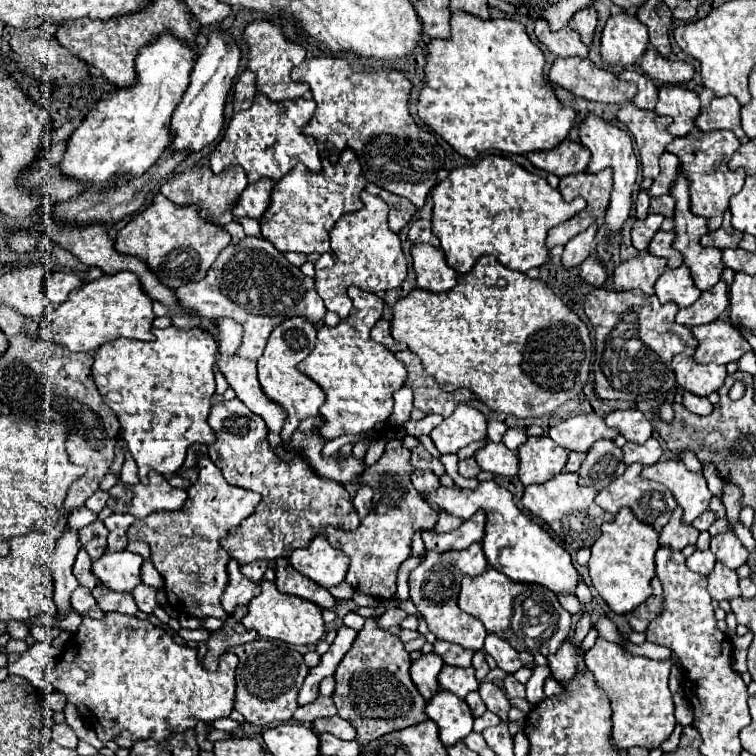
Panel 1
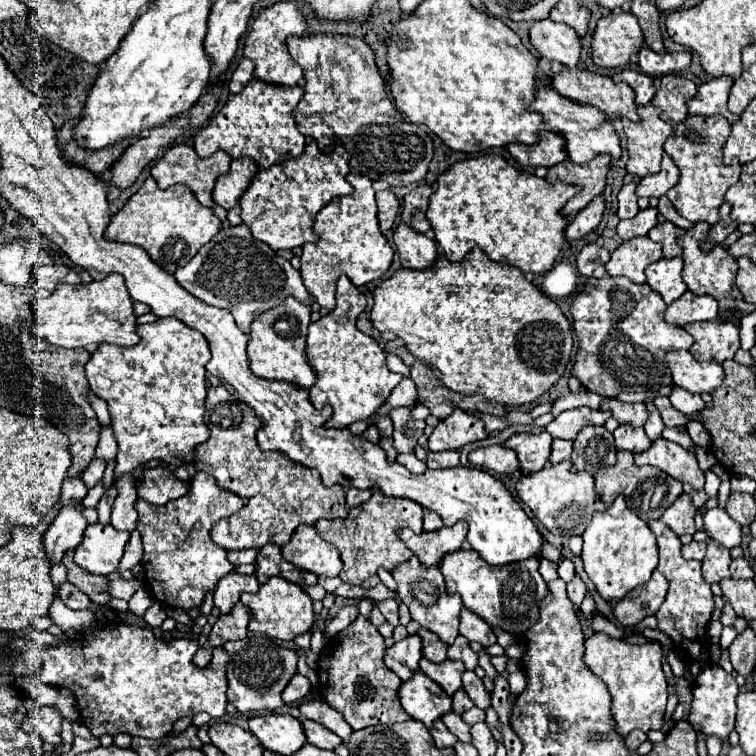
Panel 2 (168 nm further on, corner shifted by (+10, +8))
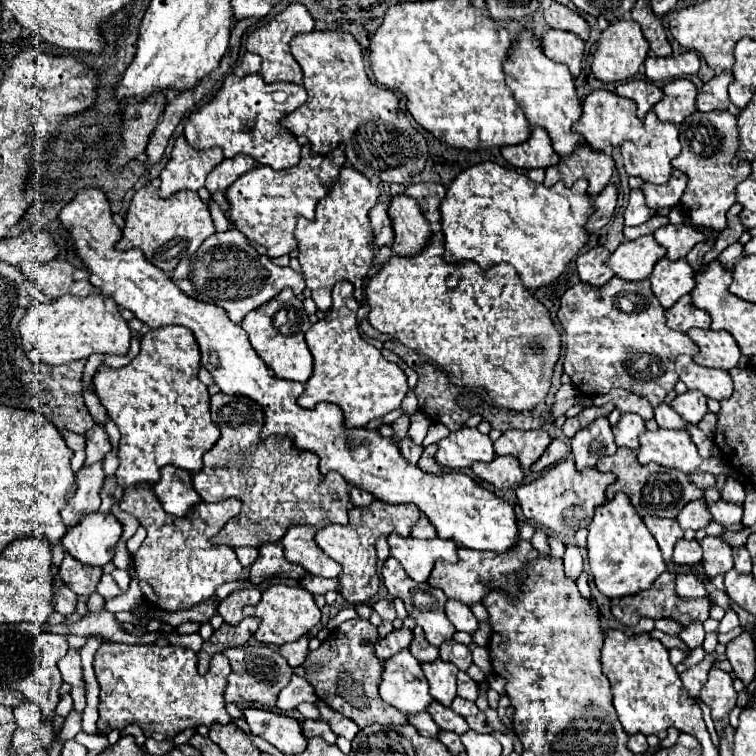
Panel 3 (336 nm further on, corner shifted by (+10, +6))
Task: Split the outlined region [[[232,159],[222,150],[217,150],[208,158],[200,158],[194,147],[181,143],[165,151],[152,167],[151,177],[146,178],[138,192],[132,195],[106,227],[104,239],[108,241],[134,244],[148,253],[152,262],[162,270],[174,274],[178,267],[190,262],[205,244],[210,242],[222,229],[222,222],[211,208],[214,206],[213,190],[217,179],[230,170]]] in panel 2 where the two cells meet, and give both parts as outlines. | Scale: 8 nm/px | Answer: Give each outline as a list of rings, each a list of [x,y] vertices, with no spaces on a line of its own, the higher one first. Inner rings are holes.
[[[181,143],[165,151],[164,155],[152,167],[151,177],[157,183],[160,189],[170,188],[175,185],[185,185],[194,193],[202,206],[212,208],[214,206],[213,190],[217,179],[230,170],[232,159],[230,155],[222,150],[217,150],[208,158],[200,158],[194,147]]]
[[[148,177],[138,192],[132,195],[106,227],[104,239],[134,244],[148,253],[152,262],[174,274],[178,267],[190,262],[205,244],[222,229],[222,222],[211,208],[202,206],[192,190],[185,185],[160,189],[154,178]]]

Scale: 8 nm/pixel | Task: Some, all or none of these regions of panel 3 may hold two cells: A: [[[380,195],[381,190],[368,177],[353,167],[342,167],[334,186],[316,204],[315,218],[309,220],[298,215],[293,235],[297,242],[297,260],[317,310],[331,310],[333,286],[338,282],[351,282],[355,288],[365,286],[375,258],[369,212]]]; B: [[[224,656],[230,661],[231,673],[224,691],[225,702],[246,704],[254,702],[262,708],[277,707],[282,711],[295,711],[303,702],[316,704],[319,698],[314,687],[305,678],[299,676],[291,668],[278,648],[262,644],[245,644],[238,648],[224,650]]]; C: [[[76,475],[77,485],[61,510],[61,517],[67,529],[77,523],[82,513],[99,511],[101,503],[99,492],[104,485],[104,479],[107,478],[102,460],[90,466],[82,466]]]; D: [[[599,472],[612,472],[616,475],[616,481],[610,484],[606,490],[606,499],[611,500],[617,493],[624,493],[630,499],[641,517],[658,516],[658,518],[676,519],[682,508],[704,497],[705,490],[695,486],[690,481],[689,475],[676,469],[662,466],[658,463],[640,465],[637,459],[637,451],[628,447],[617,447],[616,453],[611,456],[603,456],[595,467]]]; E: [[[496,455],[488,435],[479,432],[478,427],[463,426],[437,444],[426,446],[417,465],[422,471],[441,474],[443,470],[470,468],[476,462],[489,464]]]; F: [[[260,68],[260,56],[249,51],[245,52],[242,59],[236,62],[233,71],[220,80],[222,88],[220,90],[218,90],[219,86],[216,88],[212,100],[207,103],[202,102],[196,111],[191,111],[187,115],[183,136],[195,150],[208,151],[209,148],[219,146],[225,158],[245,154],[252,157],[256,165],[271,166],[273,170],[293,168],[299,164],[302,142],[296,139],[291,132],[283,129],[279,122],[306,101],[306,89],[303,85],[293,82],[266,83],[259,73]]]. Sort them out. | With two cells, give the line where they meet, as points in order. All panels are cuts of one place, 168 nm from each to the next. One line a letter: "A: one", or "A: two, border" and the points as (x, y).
A: one
B: two, border (294, 672), (289, 682), (276, 697), (276, 706)
C: one
D: one
E: two, border (438, 443), (433, 457), (444, 469)
F: two, border (232, 71), (240, 77), (249, 73), (258, 73)

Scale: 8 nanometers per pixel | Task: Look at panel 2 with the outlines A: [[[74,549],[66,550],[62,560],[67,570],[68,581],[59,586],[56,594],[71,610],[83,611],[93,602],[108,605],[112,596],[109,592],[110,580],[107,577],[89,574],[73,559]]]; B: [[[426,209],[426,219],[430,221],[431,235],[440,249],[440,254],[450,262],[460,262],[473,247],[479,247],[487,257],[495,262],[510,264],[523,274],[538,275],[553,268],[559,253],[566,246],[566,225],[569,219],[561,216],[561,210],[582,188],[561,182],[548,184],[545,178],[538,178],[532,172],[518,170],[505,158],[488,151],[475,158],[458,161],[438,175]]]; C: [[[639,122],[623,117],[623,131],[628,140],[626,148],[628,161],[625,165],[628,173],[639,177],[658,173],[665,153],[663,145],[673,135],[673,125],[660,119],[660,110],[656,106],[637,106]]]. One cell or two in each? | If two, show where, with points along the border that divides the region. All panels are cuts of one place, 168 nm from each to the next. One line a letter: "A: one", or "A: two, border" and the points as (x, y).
A: two, border (67, 581), (75, 585), (91, 602)
B: one
C: one

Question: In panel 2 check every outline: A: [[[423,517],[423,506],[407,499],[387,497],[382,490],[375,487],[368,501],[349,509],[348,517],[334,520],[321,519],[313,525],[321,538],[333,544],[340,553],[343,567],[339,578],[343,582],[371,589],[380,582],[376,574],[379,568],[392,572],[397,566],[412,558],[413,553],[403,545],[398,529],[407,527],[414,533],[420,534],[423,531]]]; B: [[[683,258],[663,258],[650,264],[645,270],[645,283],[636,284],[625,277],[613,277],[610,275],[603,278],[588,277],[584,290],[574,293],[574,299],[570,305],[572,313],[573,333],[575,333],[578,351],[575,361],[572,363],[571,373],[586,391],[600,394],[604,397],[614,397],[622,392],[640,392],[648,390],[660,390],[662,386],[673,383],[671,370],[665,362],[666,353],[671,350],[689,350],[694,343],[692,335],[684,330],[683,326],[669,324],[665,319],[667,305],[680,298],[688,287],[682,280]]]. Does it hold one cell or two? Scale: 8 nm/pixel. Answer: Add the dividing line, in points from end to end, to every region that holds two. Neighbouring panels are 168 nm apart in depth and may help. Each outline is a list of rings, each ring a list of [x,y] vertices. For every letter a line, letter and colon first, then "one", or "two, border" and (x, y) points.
A: one
B: two, border (645, 283), (656, 291), (667, 304)

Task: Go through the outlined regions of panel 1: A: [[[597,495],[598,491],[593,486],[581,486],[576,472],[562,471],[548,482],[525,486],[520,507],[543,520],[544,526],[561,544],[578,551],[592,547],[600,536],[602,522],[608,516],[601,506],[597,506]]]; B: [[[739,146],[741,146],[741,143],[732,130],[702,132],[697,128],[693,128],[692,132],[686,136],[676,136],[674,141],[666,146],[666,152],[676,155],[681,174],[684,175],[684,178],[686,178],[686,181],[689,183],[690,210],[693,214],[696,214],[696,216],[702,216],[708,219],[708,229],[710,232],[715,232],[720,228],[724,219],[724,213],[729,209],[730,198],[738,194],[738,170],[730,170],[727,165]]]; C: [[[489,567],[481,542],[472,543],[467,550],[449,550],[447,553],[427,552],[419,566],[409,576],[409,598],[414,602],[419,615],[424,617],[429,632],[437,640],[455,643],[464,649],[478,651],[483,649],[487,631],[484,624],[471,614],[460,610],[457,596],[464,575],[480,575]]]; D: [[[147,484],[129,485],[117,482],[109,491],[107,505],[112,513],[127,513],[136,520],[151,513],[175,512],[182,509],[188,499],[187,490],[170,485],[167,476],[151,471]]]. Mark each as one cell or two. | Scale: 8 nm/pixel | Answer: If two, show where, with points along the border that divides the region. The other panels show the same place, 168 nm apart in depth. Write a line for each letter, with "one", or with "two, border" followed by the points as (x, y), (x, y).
A: one
B: one
C: one
D: one

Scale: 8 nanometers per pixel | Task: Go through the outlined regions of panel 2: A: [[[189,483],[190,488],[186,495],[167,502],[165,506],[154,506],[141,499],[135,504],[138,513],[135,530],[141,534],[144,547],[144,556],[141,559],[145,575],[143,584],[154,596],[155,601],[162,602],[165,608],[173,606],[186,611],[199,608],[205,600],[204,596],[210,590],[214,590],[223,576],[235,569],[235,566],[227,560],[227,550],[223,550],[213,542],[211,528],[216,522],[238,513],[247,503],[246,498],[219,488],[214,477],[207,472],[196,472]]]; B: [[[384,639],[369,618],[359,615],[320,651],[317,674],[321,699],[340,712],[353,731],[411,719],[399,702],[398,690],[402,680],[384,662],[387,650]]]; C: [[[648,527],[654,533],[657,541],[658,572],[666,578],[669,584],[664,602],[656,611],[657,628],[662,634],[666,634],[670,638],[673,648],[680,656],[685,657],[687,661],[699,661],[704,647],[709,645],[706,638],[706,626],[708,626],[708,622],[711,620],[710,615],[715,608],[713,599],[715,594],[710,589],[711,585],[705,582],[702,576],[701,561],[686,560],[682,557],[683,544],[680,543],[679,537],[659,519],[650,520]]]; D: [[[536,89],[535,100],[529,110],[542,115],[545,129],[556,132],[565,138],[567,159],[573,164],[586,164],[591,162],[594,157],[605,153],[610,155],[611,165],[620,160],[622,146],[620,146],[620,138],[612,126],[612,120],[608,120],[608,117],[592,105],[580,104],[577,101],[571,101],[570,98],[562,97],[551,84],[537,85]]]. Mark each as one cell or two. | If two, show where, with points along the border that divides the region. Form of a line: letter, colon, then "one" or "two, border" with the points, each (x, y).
A: one
B: one
C: one
D: one

